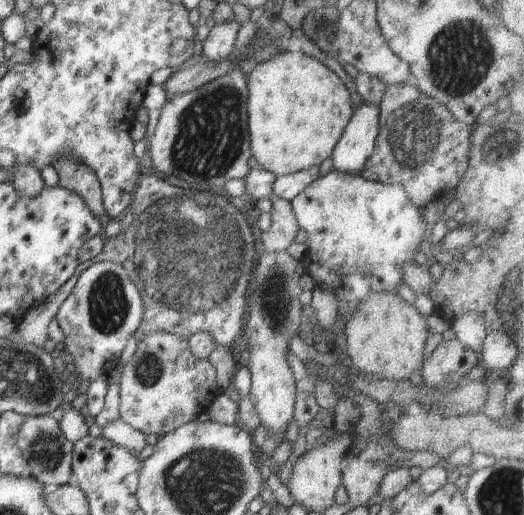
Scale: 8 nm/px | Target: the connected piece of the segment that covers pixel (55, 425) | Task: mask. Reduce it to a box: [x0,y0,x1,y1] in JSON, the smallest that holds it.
[16,414,74,485]

